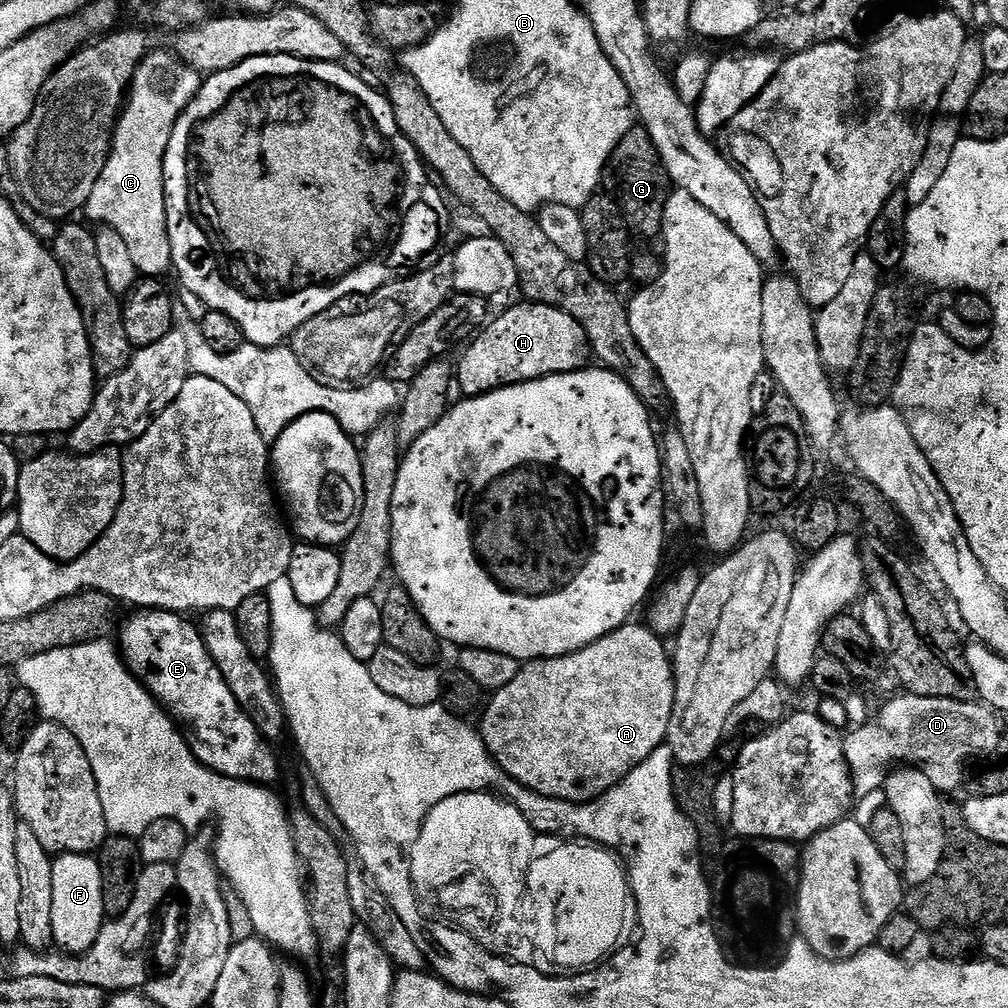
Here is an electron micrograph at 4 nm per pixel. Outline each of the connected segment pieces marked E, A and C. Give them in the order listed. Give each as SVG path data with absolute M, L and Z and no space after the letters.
M136 610L118 628L118 651L132 675L151 692L156 703L176 722L188 749L202 766L227 780L272 786L280 776L273 745L260 735L252 719L230 694L226 678L204 645L199 627L174 612Z
M629 622L617 632L603 636L598 642L580 648L568 656L555 656L553 660L533 660L525 663L521 667L518 678L514 678L514 682L510 682L510 686L502 686L502 690L491 693L488 709L484 712L483 720L479 721L478 731L484 740L486 750L507 776L514 778L523 788L537 792L539 796L544 796L548 800L565 800L571 804L586 804L593 800L599 800L615 784L626 779L643 760L650 758L654 749L661 747L667 741L670 718L676 701L674 660L669 649L668 652L664 649L665 641L661 637L643 623L640 623L641 625L636 623Z
M151 51L136 69L130 95L112 133L112 152L86 205L86 213L93 220L93 225L114 230L118 238L126 242L136 271L144 278L163 277L163 272L172 268L172 247L164 201L164 155L178 118L188 109L190 102L194 102L202 85L201 73L185 64L179 56L168 52Z

